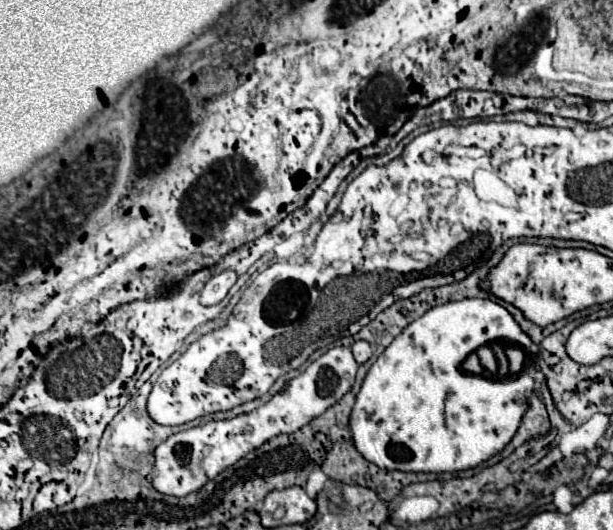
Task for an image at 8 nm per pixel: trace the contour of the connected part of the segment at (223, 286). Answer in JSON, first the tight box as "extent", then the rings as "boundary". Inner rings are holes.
{"extent":[202,271,236,305],"boundary":[[[222,271],[222,273],[214,275],[202,289],[202,303],[204,305],[220,303],[234,283],[236,283],[236,273],[234,271]]]}

